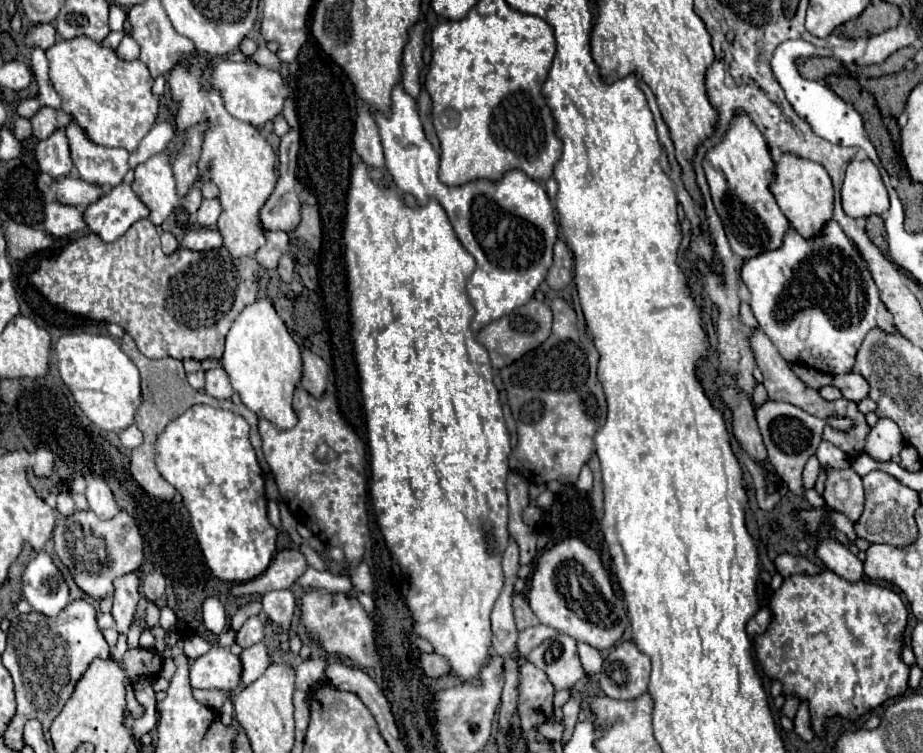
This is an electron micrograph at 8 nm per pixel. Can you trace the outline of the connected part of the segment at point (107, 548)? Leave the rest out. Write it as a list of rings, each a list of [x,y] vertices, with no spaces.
[[[92,510],[74,512],[70,518],[62,518],[54,528],[54,546],[58,558],[70,568],[76,584],[96,600],[112,596],[112,580],[138,570],[144,556],[144,544],[138,526],[124,510],[112,520],[100,520],[96,514],[92,514]]]

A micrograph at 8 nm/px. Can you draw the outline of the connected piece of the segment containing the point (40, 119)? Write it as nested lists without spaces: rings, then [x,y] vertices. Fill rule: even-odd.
[[[42,106],[36,116],[32,118],[32,130],[34,130],[34,136],[38,140],[46,140],[52,132],[58,130],[58,112],[54,108],[46,108]]]

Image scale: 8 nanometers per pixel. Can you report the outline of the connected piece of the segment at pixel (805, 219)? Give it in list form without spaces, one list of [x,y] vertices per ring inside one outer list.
[[[784,152],[776,162],[774,162],[774,180],[770,184],[770,192],[774,194],[782,214],[788,218],[790,226],[798,230],[804,238],[816,236],[822,226],[832,218],[832,204],[834,204],[834,190],[832,190],[832,180],[828,172],[812,162],[804,160],[792,152]]]

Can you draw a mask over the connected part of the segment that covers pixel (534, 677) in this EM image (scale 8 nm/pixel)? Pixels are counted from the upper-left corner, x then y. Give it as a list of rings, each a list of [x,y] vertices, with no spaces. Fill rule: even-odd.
[[[530,662],[520,666],[520,684],[518,684],[518,712],[522,730],[534,728],[534,724],[552,722],[552,696],[554,686],[548,682],[548,676],[532,666]]]

